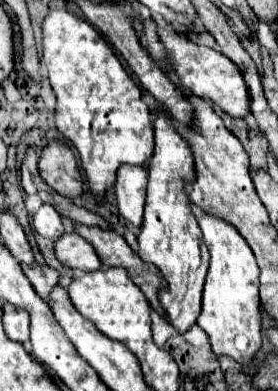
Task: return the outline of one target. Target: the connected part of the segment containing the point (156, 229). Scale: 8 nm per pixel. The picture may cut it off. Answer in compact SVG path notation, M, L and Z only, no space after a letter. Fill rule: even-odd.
M159 114L155 120L155 152L149 164L149 186L147 186L147 202L143 226L137 236L139 242L139 258L151 262L159 268L167 282L167 290L159 290L159 302L165 310L165 320L179 330L187 332L201 312L201 292L203 280L209 268L209 252L203 244L201 230L191 210L191 202L181 186L181 178L189 178L193 174L193 156L189 154L189 146L185 140L165 122L165 116Z

